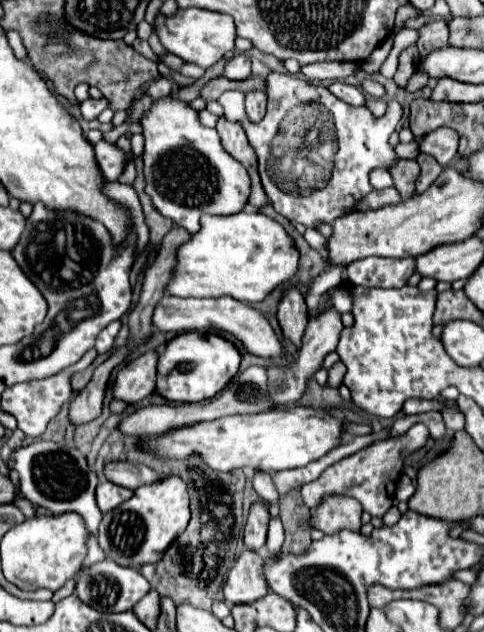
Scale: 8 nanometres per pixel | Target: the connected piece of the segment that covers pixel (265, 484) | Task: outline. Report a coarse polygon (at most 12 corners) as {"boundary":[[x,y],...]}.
{"boundary":[[256,471],[253,487],[279,517],[279,494],[271,476]]}

